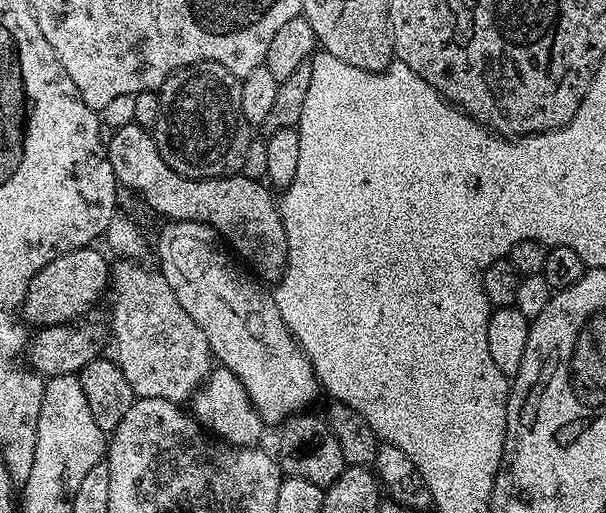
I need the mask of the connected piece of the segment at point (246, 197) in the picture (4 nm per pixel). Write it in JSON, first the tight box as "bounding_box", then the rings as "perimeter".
{"bounding_box":[107,122,289,285],"perimeter":[[[132,122],[123,125],[116,128],[110,135],[113,136],[108,136],[107,150],[111,161],[111,169],[122,188],[130,187],[133,191],[141,191],[146,203],[157,214],[162,215],[162,220],[175,223],[195,221],[196,223],[206,223],[208,227],[215,228],[218,236],[248,264],[252,274],[258,280],[269,285],[280,283],[289,256],[287,253],[287,233],[283,229],[281,212],[275,202],[275,195],[272,195],[274,192],[264,182],[262,182],[263,184],[256,183],[255,180],[248,179],[245,173],[225,175],[221,179],[183,177],[179,173],[175,173],[175,169],[171,169],[171,165],[167,165],[167,161],[163,161],[163,156],[159,154],[159,149],[155,145],[152,134],[146,128],[140,127],[138,123]]]}

